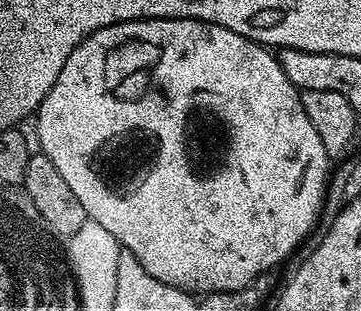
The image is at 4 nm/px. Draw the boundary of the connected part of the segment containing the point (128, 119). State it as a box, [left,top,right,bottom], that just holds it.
[36,20,331,294]

